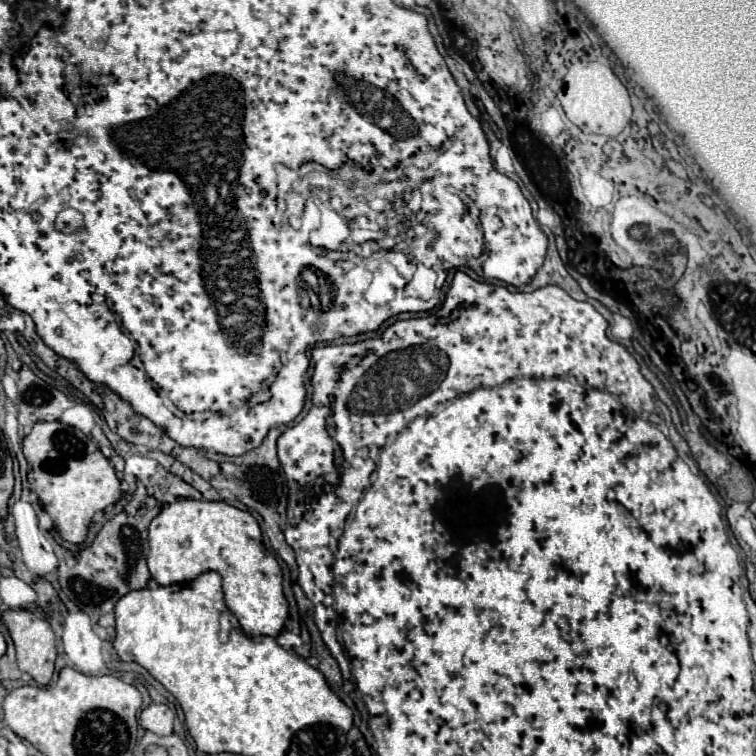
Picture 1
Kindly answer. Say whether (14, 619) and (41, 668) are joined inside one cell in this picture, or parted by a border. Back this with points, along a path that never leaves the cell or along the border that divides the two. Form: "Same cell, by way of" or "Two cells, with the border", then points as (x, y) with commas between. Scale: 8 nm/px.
Same cell, by way of (27, 644)

